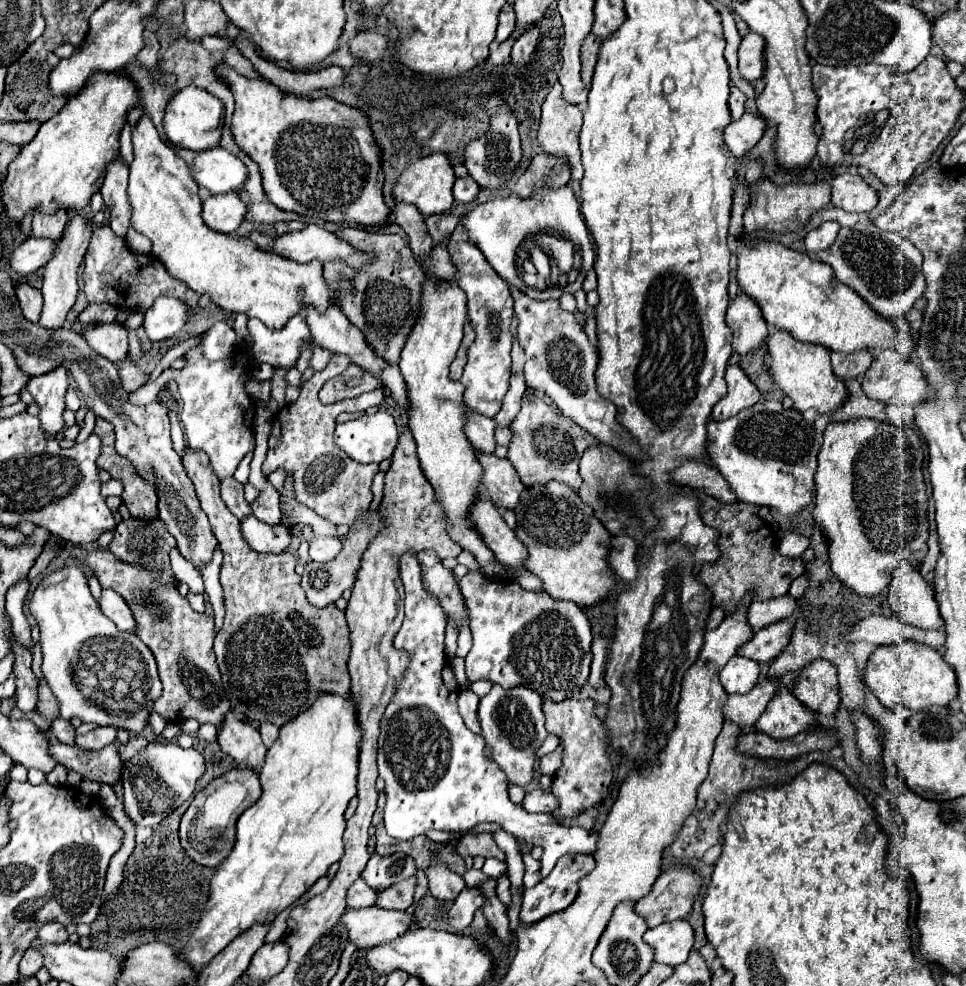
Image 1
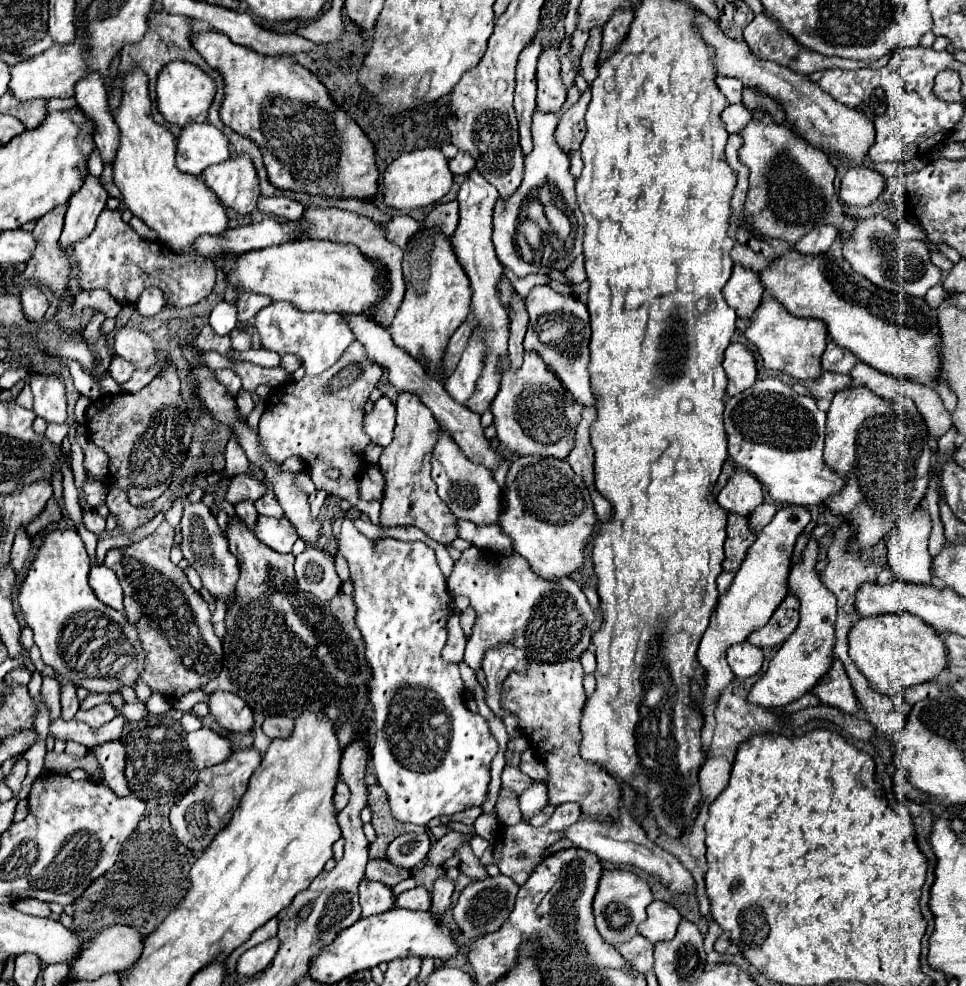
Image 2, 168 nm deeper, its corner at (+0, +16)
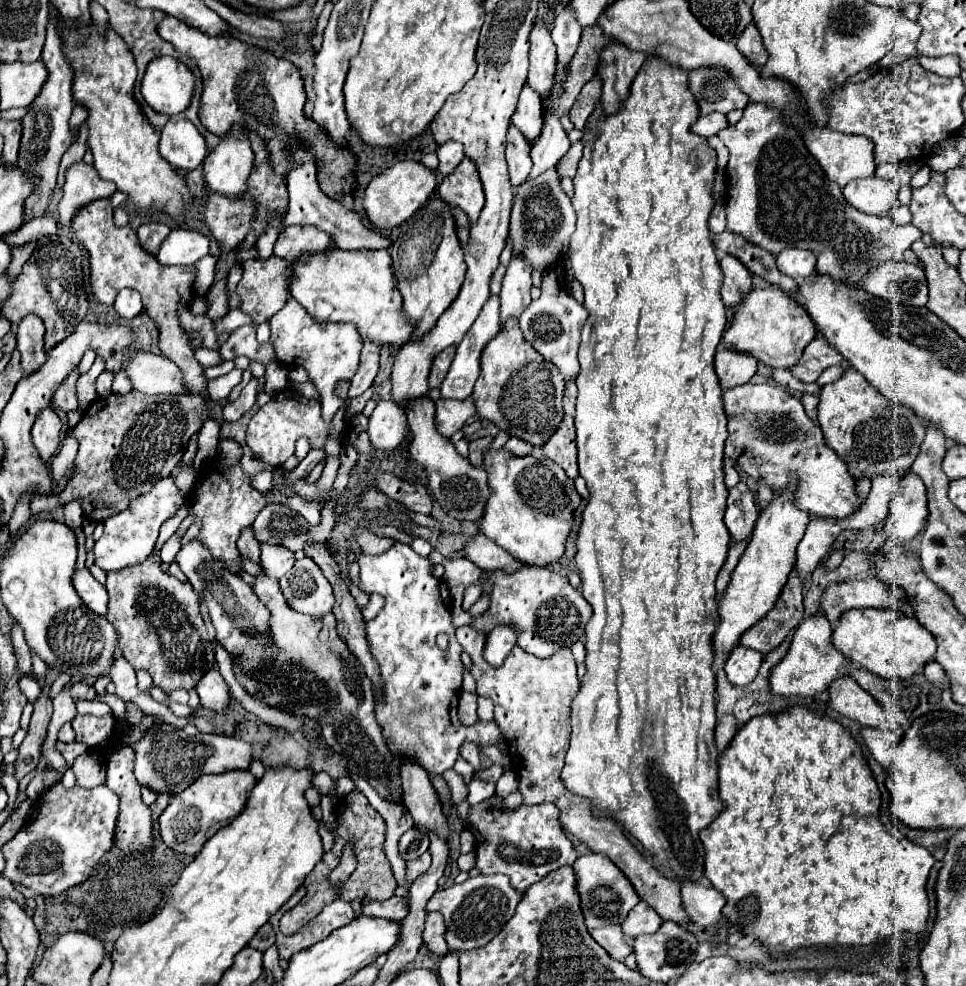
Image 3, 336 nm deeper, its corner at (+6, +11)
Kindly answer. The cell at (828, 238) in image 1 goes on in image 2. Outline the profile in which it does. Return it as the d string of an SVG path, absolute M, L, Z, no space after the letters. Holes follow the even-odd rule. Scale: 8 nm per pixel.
M818 226L810 234L806 234L792 250L800 252L800 254L812 254L812 256L826 254L828 248L832 246L832 242L838 238L836 234L838 232L834 226Z

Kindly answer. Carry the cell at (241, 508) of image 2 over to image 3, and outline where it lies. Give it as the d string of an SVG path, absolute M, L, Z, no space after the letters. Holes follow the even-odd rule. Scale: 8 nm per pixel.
M246 527L240 537L238 537L238 551L248 557L250 561L258 563L260 561L260 543L254 539L254 533L252 533L252 527Z

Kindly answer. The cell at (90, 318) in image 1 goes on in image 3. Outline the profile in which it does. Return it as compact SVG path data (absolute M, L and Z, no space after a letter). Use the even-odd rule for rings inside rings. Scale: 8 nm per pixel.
M78 367L70 371L70 375L66 375L66 379L60 383L60 387L56 389L54 397L52 397L52 405L56 409L62 409L62 411L74 411L78 409L78 395L76 395L76 381L78 381Z

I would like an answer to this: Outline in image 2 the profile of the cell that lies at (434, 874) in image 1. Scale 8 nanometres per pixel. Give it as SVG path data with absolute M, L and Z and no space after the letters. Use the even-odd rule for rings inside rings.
M446 876L436 880L434 890L432 890L432 908L430 908L432 916L436 916L436 918L444 916L444 912L450 908L452 892L454 892L454 882L452 880L448 880Z

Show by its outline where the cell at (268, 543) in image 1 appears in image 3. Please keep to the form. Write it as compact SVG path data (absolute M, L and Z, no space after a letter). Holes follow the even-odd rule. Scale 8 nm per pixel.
M262 543L260 545L260 565L270 577L280 579L284 573L288 573L294 565L294 553L290 549L284 549L282 545Z

